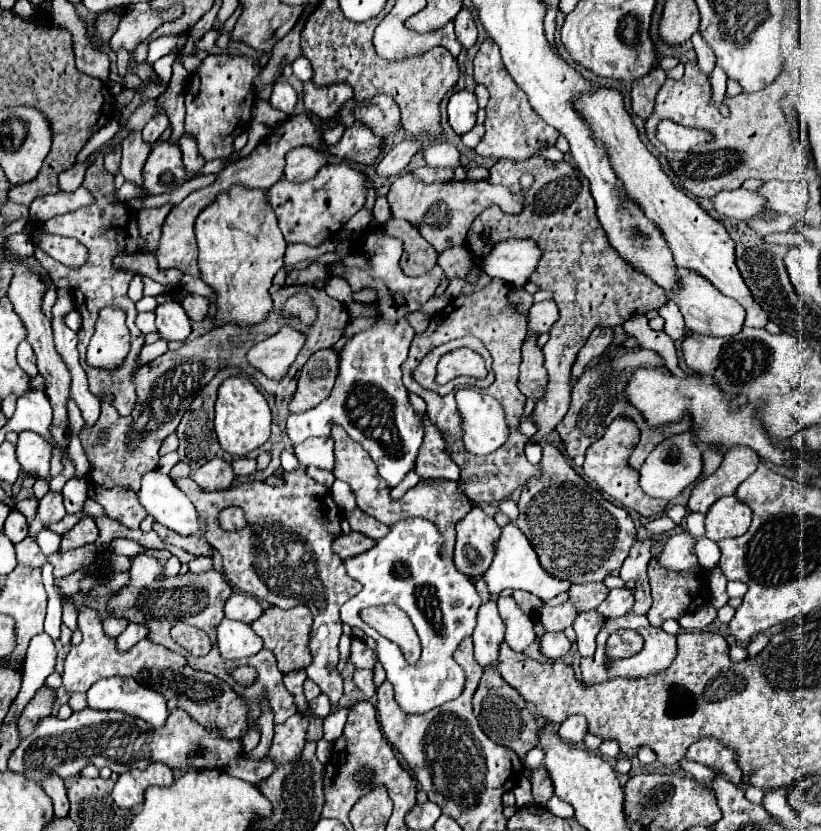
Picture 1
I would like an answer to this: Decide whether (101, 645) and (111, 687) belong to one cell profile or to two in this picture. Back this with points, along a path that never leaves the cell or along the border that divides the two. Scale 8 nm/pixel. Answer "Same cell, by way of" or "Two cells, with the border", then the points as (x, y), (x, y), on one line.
Two cells, with the border (87, 690), (95, 682), (103, 678), (113, 676), (129, 677), (134, 678), (141, 686), (156, 690), (167, 701)

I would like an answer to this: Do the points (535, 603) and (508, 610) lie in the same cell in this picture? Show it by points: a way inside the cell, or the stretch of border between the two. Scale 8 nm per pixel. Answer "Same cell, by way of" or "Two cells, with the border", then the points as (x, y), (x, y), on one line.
Two cells, with the border (510, 593), (512, 597), (515, 599), (515, 602), (519, 605), (519, 608), (521, 608), (521, 610), (525, 614), (528, 614), (529, 616), (534, 616)

